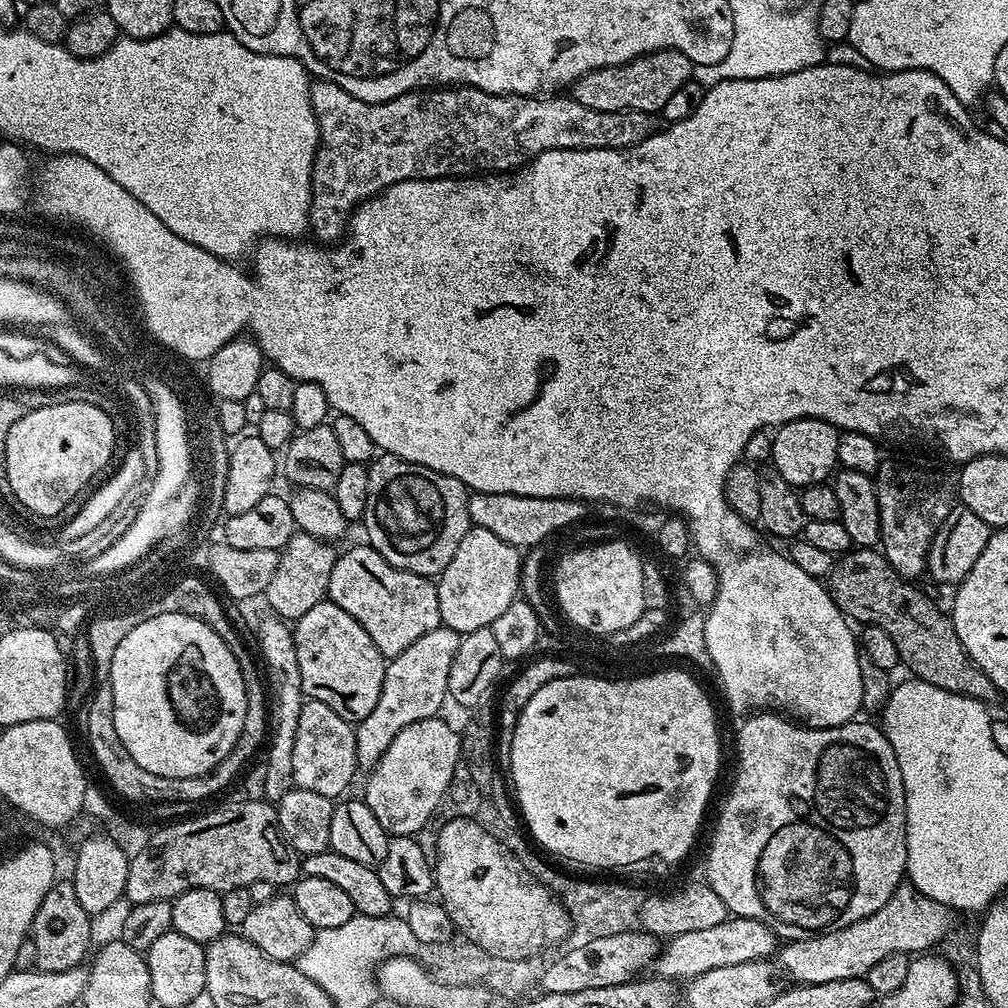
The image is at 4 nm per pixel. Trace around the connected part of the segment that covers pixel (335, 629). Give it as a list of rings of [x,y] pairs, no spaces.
[[[324,599],[314,610],[306,610],[294,624],[298,670],[302,674],[301,692],[309,700],[326,702],[349,722],[359,722],[378,706],[386,658],[374,646],[370,634],[346,610]]]

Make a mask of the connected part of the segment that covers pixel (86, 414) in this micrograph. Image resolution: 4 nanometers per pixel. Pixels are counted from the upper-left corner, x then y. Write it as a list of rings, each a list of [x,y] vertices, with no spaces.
[[[71,398],[64,399],[61,404],[45,402],[39,408],[25,411],[24,416],[18,418],[14,426],[10,426],[10,434],[6,434],[6,466],[2,476],[8,479],[8,488],[16,495],[17,502],[29,508],[31,515],[36,518],[41,512],[56,512],[73,493],[80,496],[97,479],[95,476],[108,463],[113,463],[112,451],[116,448],[113,417],[98,410],[98,406],[90,406]]]

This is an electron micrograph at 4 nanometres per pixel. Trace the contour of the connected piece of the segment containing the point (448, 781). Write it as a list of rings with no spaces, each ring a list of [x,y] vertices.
[[[439,715],[422,718],[422,722],[410,722],[402,730],[398,730],[398,738],[390,744],[378,767],[371,773],[368,785],[364,788],[362,799],[374,810],[374,814],[382,822],[382,826],[392,836],[415,836],[437,815],[444,803],[444,796],[457,779],[456,767],[462,764],[462,736],[455,732]]]

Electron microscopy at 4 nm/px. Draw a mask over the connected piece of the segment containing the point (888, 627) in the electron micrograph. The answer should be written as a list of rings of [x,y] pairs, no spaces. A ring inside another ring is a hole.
[[[857,549],[843,555],[834,565],[828,576],[828,591],[840,612],[853,623],[860,626],[876,627],[891,639],[899,661],[906,664],[915,679],[930,682],[950,693],[972,697],[988,704],[999,699],[1000,693],[979,667],[969,660],[966,651],[960,646],[952,623],[916,588],[911,581],[897,574],[889,562],[877,549]]]

